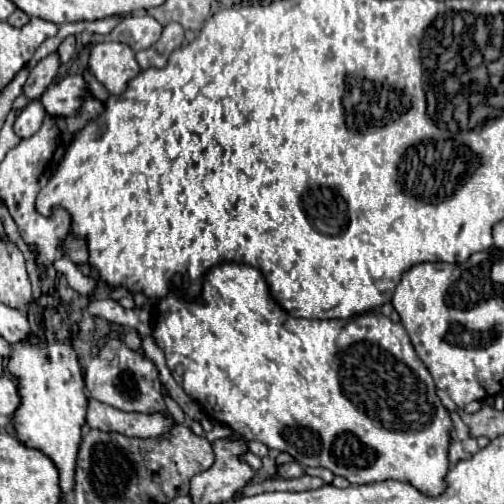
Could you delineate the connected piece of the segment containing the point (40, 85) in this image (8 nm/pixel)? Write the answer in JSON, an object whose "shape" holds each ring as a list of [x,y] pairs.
{"shape":[[[54,51],[50,53],[48,57],[44,57],[30,73],[28,81],[26,81],[26,87],[24,87],[24,95],[28,99],[38,99],[46,87],[54,81],[56,73],[58,73],[58,67],[60,67],[60,55]]]}

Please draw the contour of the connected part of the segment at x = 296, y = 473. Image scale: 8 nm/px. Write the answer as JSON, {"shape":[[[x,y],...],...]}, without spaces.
{"shape":[[[296,461],[278,467],[278,473],[280,473],[280,477],[284,477],[284,479],[298,479],[298,477],[304,477],[304,475],[306,475],[304,467],[302,467],[300,463],[296,463]]]}

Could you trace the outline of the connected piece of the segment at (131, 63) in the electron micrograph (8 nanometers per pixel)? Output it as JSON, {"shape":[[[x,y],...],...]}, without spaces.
{"shape":[[[104,41],[90,51],[90,71],[92,75],[112,93],[120,95],[122,87],[138,75],[142,69],[136,63],[136,55],[130,45],[120,41]]]}

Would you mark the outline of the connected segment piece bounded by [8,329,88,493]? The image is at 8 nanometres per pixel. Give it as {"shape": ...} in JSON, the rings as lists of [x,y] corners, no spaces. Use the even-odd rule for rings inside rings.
{"shape":[[[42,329],[32,335],[32,339],[12,345],[14,353],[8,361],[8,369],[20,379],[18,391],[22,397],[22,403],[14,413],[14,429],[22,443],[40,449],[54,461],[60,471],[62,493],[68,493],[74,485],[74,467],[88,399],[84,395],[84,379],[74,349],[58,341],[50,343],[40,335]]]}

